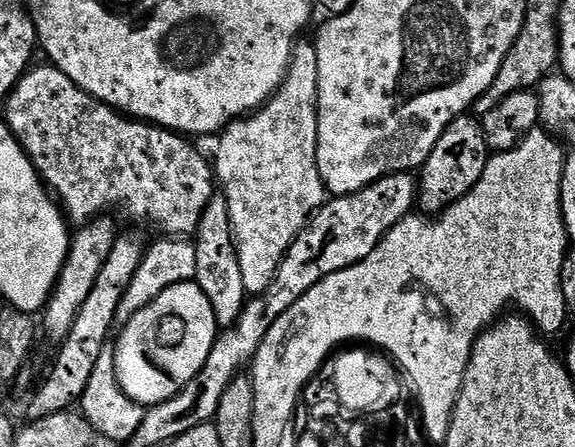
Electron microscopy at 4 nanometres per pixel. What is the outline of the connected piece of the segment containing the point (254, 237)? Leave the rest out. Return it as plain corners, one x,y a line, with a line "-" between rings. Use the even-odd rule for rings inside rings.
301,39
293,46
289,70
281,86
260,109
229,122
220,134
215,157
215,177
225,190
229,218
233,224
233,240
237,243
239,271
243,271
246,294
267,291
277,277
279,263
287,255
291,243
303,231
309,218
327,201
327,190
317,166
317,80
319,59
312,40

